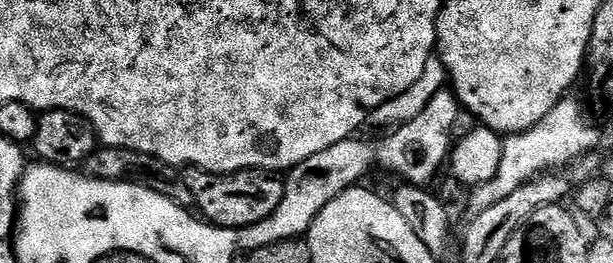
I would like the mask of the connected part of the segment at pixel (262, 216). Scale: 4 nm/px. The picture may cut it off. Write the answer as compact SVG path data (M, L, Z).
M187 168L181 180L193 192L198 213L213 226L242 230L265 220L281 204L285 185L282 177L266 170L238 170L235 174L210 174L208 170Z

